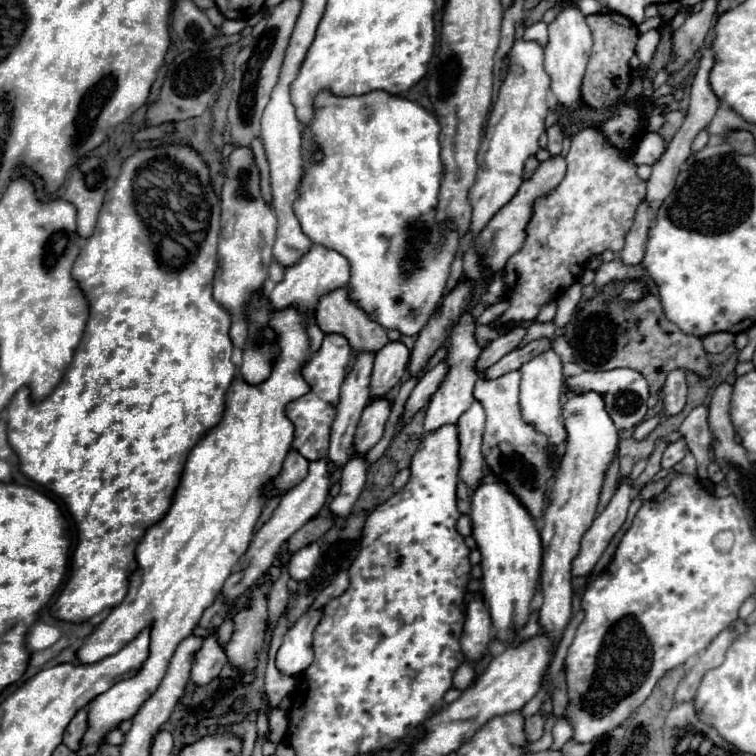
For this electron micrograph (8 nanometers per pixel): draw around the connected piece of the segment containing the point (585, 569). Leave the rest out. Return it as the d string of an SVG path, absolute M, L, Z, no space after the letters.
M621 484L615 490L605 512L593 520L593 526L585 532L585 536L581 540L581 550L579 550L577 558L573 560L573 576L585 576L593 570L599 556L605 552L607 544L619 532L619 528L623 526L623 522L627 518L627 510L633 500L631 492L633 492L633 488L629 484Z

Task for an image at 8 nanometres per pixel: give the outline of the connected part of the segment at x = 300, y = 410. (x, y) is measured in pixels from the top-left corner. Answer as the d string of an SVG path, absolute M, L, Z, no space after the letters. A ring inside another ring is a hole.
M325 334L321 350L311 356L311 360L303 366L303 378L311 384L311 392L301 396L299 400L287 404L287 416L295 424L295 440L293 448L297 448L307 460L319 460L327 454L329 448L329 428L335 418L335 408L339 402L339 388L345 378L345 368L353 356L353 348L347 338L341 334Z

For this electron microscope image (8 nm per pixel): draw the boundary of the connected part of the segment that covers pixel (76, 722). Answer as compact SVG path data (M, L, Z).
M81 708L81 710L77 712L77 716L71 720L71 724L69 724L69 728L67 728L65 736L63 736L63 744L65 744L69 750L73 750L73 752L81 748L85 730L89 728L89 724L87 724L87 716L89 716L87 708Z

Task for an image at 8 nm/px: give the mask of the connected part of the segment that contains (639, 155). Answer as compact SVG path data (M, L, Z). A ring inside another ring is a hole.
M649 132L641 138L641 142L637 144L635 152L631 154L633 162L635 164L655 164L667 150L667 142L661 134L655 134L655 132Z

